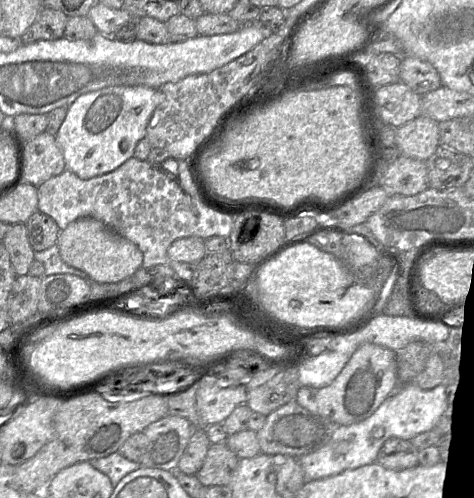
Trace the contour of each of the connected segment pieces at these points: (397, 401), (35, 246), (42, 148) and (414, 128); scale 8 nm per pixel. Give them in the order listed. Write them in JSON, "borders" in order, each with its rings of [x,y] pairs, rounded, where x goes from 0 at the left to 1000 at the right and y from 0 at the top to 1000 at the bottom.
{"borders":[[[[871,769],[840,779],[770,843],[738,855],[707,857],[694,888],[675,902],[633,918],[643,968],[690,960],[736,942],[787,932],[819,882],[867,884],[886,869],[909,865],[935,823],[935,807],[914,781],[886,781]]],[[[76,424],[55,444],[53,454],[70,504],[91,504],[118,490],[127,460],[105,434]]],[[[93,263],[55,285],[46,309],[46,363],[76,376],[139,341],[116,271]]],[[[884,229],[835,259],[842,309],[899,323],[926,299],[926,259],[916,239]]]]}

